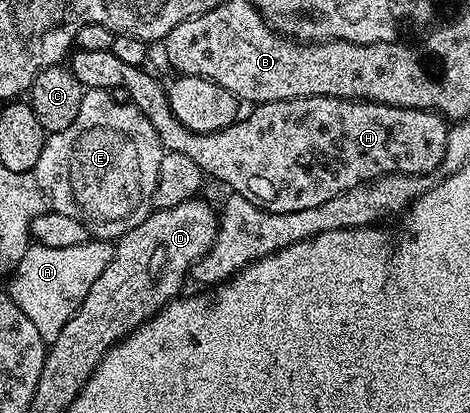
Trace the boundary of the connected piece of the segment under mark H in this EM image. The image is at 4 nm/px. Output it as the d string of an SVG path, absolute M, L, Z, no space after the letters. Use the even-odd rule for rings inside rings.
M111 50L73 51L70 67L86 90L126 87L131 103L154 126L165 150L186 154L186 158L198 162L205 177L221 180L235 195L268 212L310 210L310 206L322 206L322 202L390 172L407 176L435 173L448 145L450 124L437 112L342 100L339 96L271 100L255 105L249 116L241 115L222 130L191 132L174 118L165 85L160 85L151 71L126 66Z

